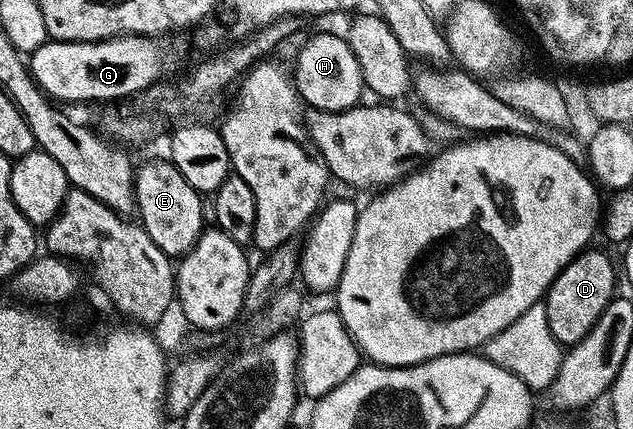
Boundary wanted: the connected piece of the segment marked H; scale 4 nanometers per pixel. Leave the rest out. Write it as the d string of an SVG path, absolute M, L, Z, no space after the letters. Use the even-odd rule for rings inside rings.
M326 34L312 37L301 51L294 70L299 96L309 108L325 113L342 113L355 108L361 102L365 84L358 59L347 39Z

